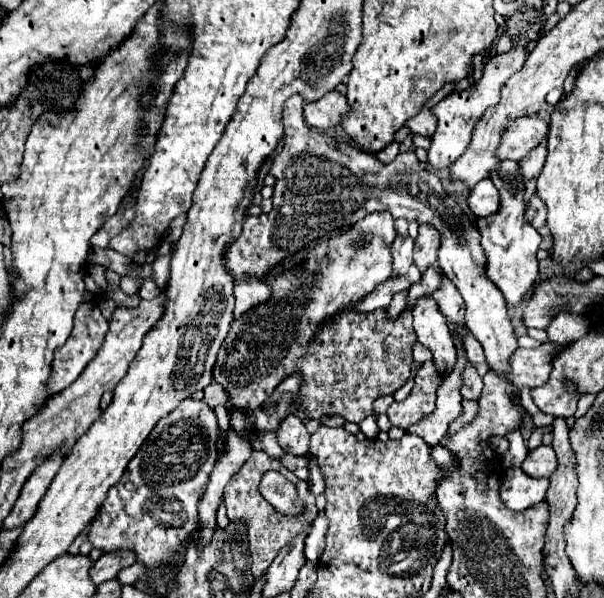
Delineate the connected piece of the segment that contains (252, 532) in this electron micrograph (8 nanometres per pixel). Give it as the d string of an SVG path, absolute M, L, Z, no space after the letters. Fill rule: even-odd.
M253 451L251 457L243 463L243 469L239 469L239 473L235 473L235 477L231 477L231 481L227 483L227 489L223 493L223 501L225 501L225 507L227 507L227 517L231 521L245 521L249 525L249 547L251 547L251 557L253 557L251 571L253 571L255 577L263 575L267 571L267 567L271 565L271 561L275 559L277 551L281 547L285 547L303 529L303 525L307 521L315 519L315 515L317 515L315 497L307 489L307 483L297 479L293 473L289 473L279 461L273 461L271 457L267 457L265 453L259 453L259 451ZM269 469L281 471L297 487L299 499L305 503L303 513L299 513L299 515L283 515L275 507L271 507L271 503L267 503L263 499L263 495L259 493L259 481L261 481L261 475L265 471L269 471Z

